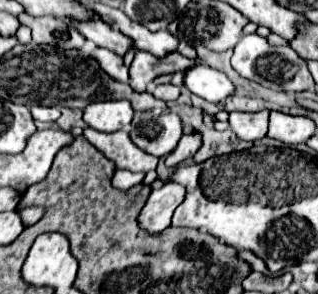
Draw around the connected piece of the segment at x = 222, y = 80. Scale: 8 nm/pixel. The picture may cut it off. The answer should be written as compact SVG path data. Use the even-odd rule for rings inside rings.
M203 63L195 65L185 73L185 87L191 93L213 103L219 103L235 93L235 85L225 73L211 69L209 65L203 65Z

